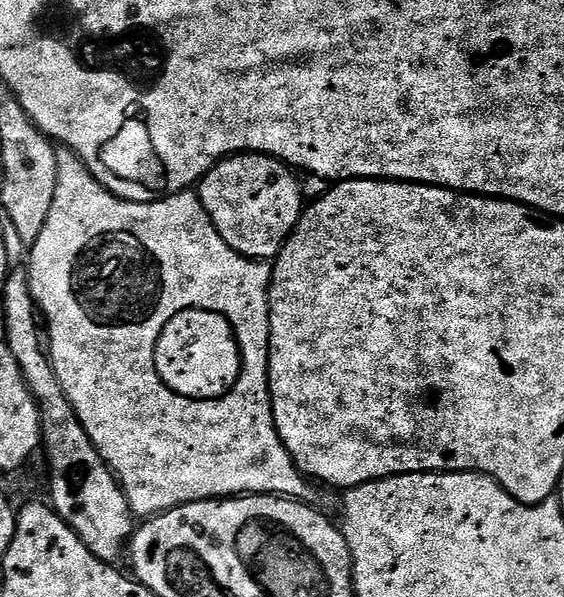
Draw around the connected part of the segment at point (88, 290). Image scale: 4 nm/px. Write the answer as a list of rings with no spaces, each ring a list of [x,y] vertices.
[[[57,150],[56,160],[58,185],[54,189],[54,205],[50,205],[50,217],[46,217],[46,225],[42,228],[44,303],[52,307],[50,358],[56,368],[58,381],[76,411],[78,421],[124,488],[124,496],[128,498],[133,516],[151,517],[203,499],[241,495],[279,495],[307,500],[309,480],[293,463],[292,454],[280,440],[272,416],[272,394],[268,388],[268,287],[272,283],[272,263],[248,259],[230,249],[230,245],[222,241],[218,229],[210,221],[195,190],[158,197],[153,203],[131,203],[106,190],[73,151]]]

